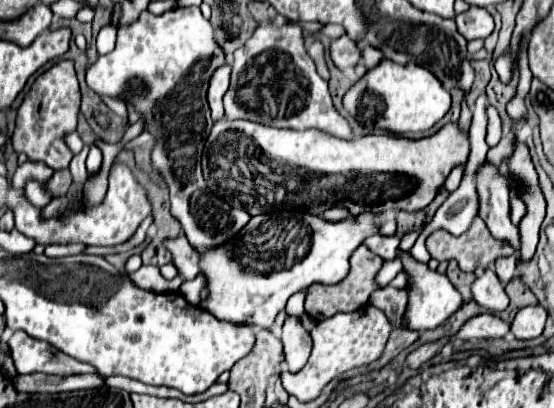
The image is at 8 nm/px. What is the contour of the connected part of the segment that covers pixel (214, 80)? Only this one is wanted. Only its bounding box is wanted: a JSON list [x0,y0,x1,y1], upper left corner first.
[207,66,231,122]

